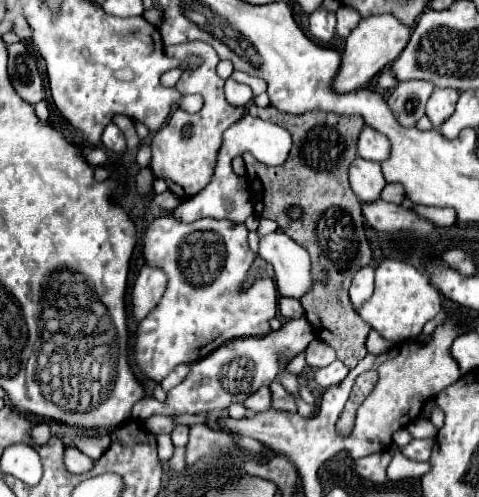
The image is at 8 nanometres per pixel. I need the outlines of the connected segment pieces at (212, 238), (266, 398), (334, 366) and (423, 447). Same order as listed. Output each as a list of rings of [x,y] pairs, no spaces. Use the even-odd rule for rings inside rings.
[[[157,217],[143,237],[143,257],[147,263],[161,267],[169,281],[167,289],[157,303],[157,307],[139,323],[135,359],[139,369],[153,381],[165,379],[177,365],[203,359],[229,339],[249,337],[249,335],[269,335],[271,327],[267,319],[277,313],[277,287],[273,279],[261,277],[245,287],[249,279],[249,269],[255,263],[255,253],[247,243],[247,227],[243,223],[233,223],[227,219],[199,219],[193,223],[177,221],[175,217]]]
[[[263,387],[259,389],[259,393],[253,393],[247,401],[245,401],[245,407],[253,413],[261,413],[261,411],[267,411],[271,407],[271,389],[269,387]]]
[[[333,361],[331,365],[327,365],[327,367],[323,367],[323,369],[317,369],[315,381],[317,381],[323,389],[327,389],[327,387],[339,385],[339,383],[347,377],[347,373],[349,373],[349,369],[347,369],[341,361]]]
[[[413,439],[409,445],[403,447],[403,455],[411,461],[429,461],[433,443],[435,439]]]

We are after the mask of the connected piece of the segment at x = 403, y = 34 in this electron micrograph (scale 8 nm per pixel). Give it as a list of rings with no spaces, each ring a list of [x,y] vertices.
[[[383,13],[383,15],[361,19],[359,25],[351,31],[351,35],[345,41],[345,51],[341,55],[343,63],[335,77],[335,89],[339,93],[347,93],[347,91],[365,87],[385,65],[391,65],[399,57],[401,49],[409,43],[411,29],[413,27],[403,25],[403,21],[399,21],[393,13]]]

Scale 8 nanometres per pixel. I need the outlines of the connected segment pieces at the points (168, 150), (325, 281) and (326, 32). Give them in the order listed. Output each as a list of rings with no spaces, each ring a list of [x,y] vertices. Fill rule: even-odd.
[[[201,41],[165,45],[165,55],[175,57],[175,59],[183,59],[183,61],[187,61],[191,57],[201,59],[201,63],[197,67],[183,71],[181,79],[177,81],[177,87],[181,91],[185,91],[185,95],[187,93],[203,95],[205,103],[203,103],[203,109],[199,113],[193,113],[193,115],[177,109],[171,115],[171,119],[167,121],[167,125],[163,125],[153,135],[153,141],[151,141],[153,159],[151,159],[149,169],[153,171],[155,177],[165,179],[167,189],[171,193],[175,193],[179,199],[191,199],[209,183],[209,177],[211,177],[213,167],[215,167],[215,157],[217,157],[217,151],[221,147],[223,131],[229,125],[233,125],[237,119],[241,119],[245,109],[233,107],[233,105],[229,105],[225,101],[225,95],[223,95],[225,81],[215,73],[219,57],[217,57],[217,53],[215,53],[215,49],[211,45],[201,43]]]
[[[249,105],[247,111],[265,121],[283,125],[293,137],[293,151],[281,167],[269,167],[255,161],[251,155],[245,155],[247,165],[247,183],[249,179],[259,181],[259,187],[253,191],[255,215],[265,219],[275,219],[279,229],[293,237],[301,245],[313,263],[313,289],[303,297],[303,309],[307,321],[311,323],[315,337],[329,343],[337,359],[341,359],[349,369],[353,369],[365,355],[365,339],[371,327],[353,311],[347,289],[351,285],[355,269],[371,261],[371,247],[365,237],[361,203],[351,191],[347,169],[357,157],[357,139],[363,129],[363,121],[349,121],[345,115],[311,111],[305,115],[287,115],[275,107],[257,107]],[[287,205],[301,205],[303,217],[291,221],[285,215]]]
[[[323,5],[309,15],[309,31],[319,43],[329,43],[333,39],[335,23],[337,23],[335,13],[325,9]]]

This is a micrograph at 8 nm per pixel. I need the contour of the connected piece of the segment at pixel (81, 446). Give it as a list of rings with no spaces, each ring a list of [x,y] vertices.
[[[83,435],[83,437],[77,437],[75,439],[75,445],[79,451],[83,451],[87,457],[91,459],[99,459],[107,447],[111,443],[111,437],[109,435],[101,435],[101,437],[91,437],[91,435]]]

